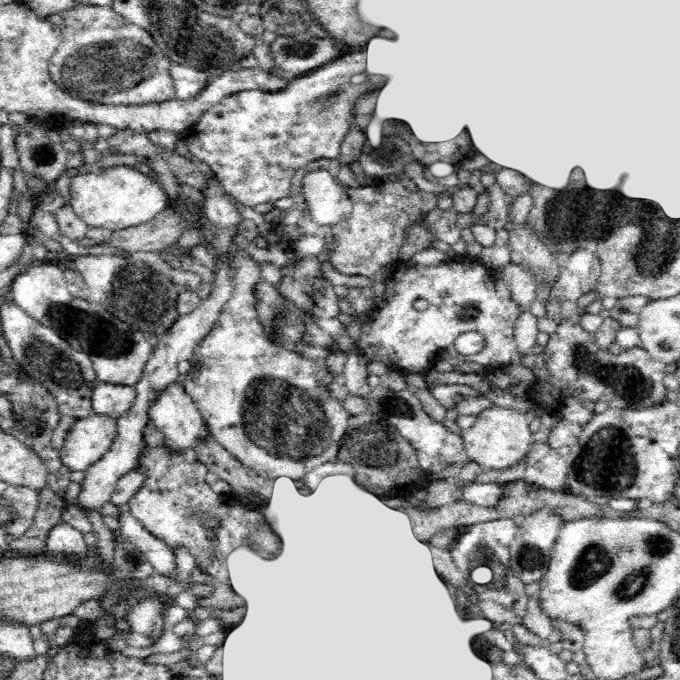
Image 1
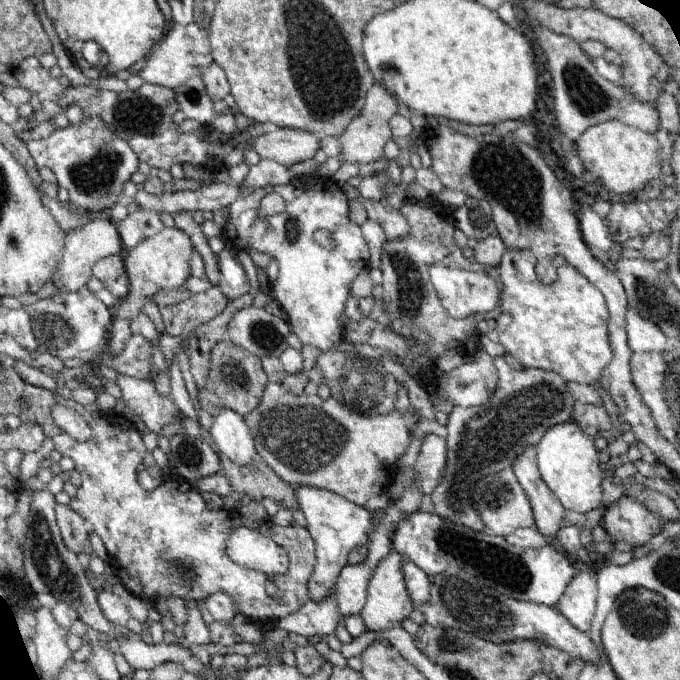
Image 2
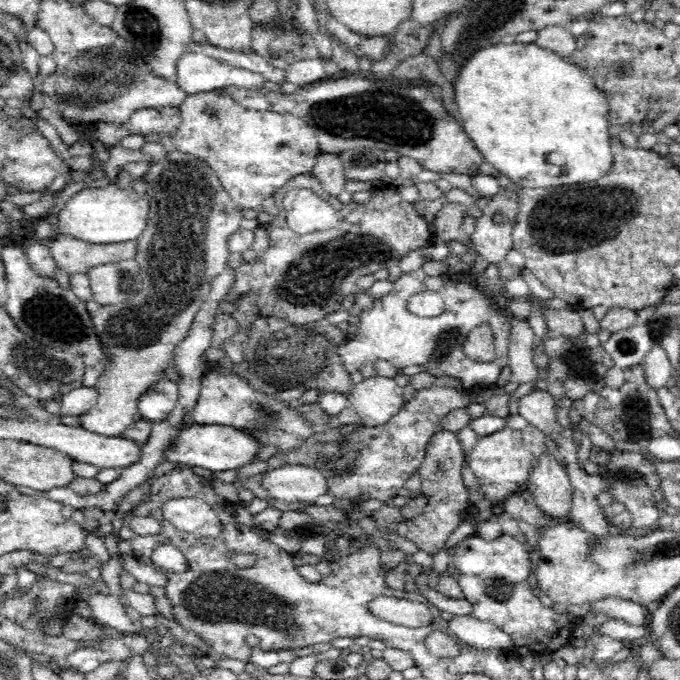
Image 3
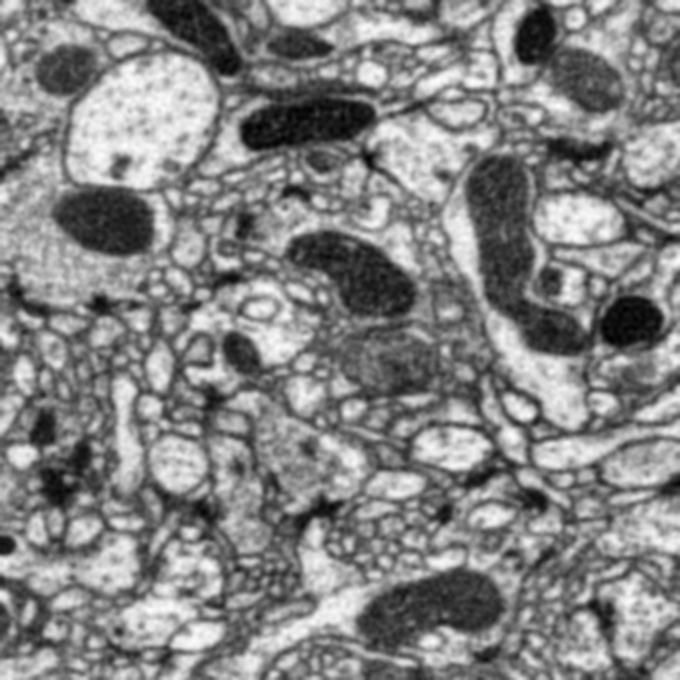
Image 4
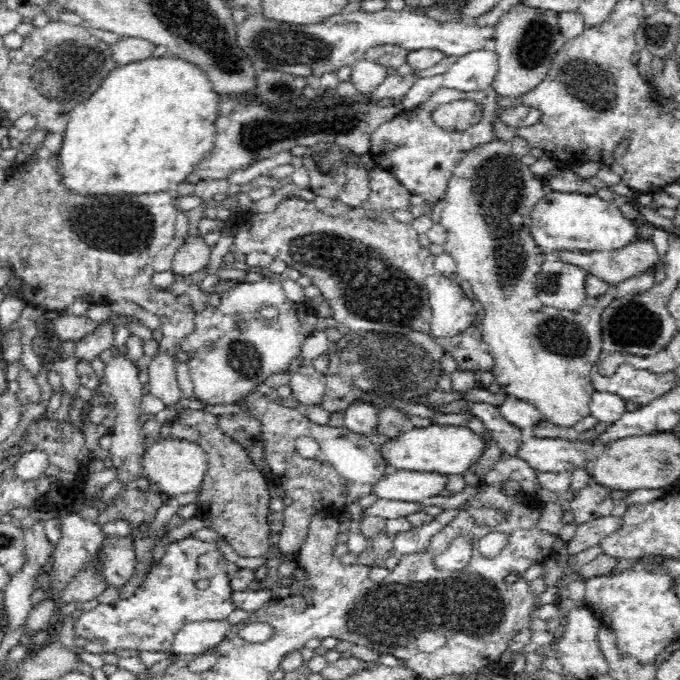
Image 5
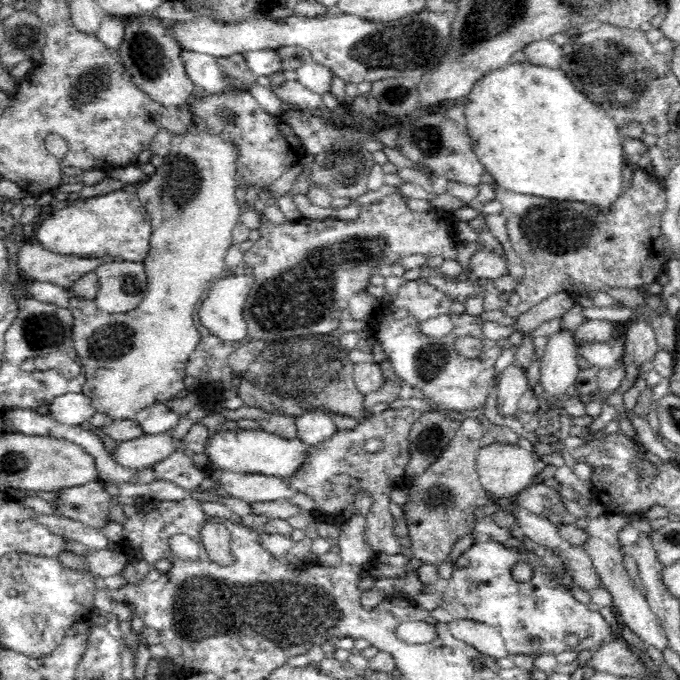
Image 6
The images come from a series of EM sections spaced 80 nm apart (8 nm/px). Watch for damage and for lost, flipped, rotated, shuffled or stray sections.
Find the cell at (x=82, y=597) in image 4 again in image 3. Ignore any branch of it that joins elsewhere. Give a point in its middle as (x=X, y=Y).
(x=636, y=615)

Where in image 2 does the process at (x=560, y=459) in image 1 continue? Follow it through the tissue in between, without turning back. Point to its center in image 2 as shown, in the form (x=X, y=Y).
(x=139, y=224)

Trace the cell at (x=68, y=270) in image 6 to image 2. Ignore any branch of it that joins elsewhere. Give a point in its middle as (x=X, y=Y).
(x=547, y=512)

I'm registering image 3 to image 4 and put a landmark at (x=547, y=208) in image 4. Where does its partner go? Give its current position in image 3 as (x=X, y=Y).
(x=132, y=208)

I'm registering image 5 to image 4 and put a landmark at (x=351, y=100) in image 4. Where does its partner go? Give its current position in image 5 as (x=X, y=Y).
(x=351, y=100)

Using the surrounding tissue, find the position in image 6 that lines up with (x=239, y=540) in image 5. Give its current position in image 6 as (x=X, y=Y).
(x=440, y=540)

